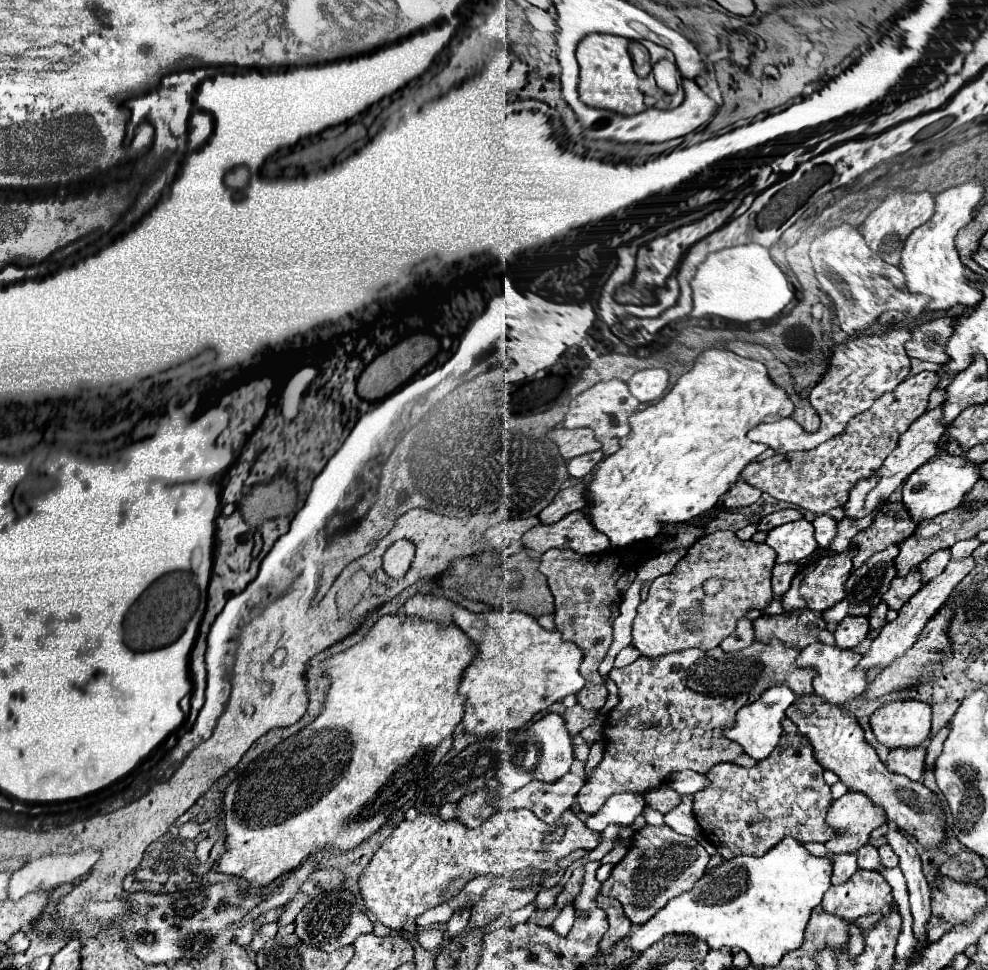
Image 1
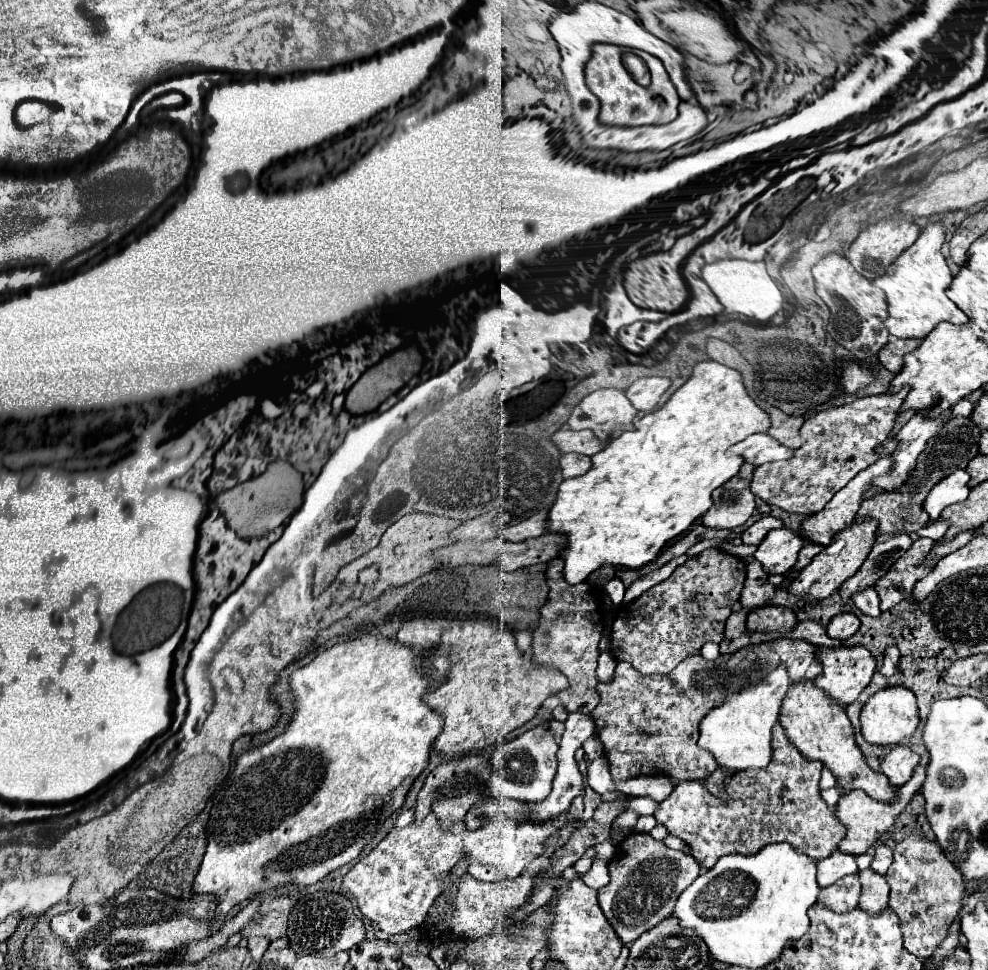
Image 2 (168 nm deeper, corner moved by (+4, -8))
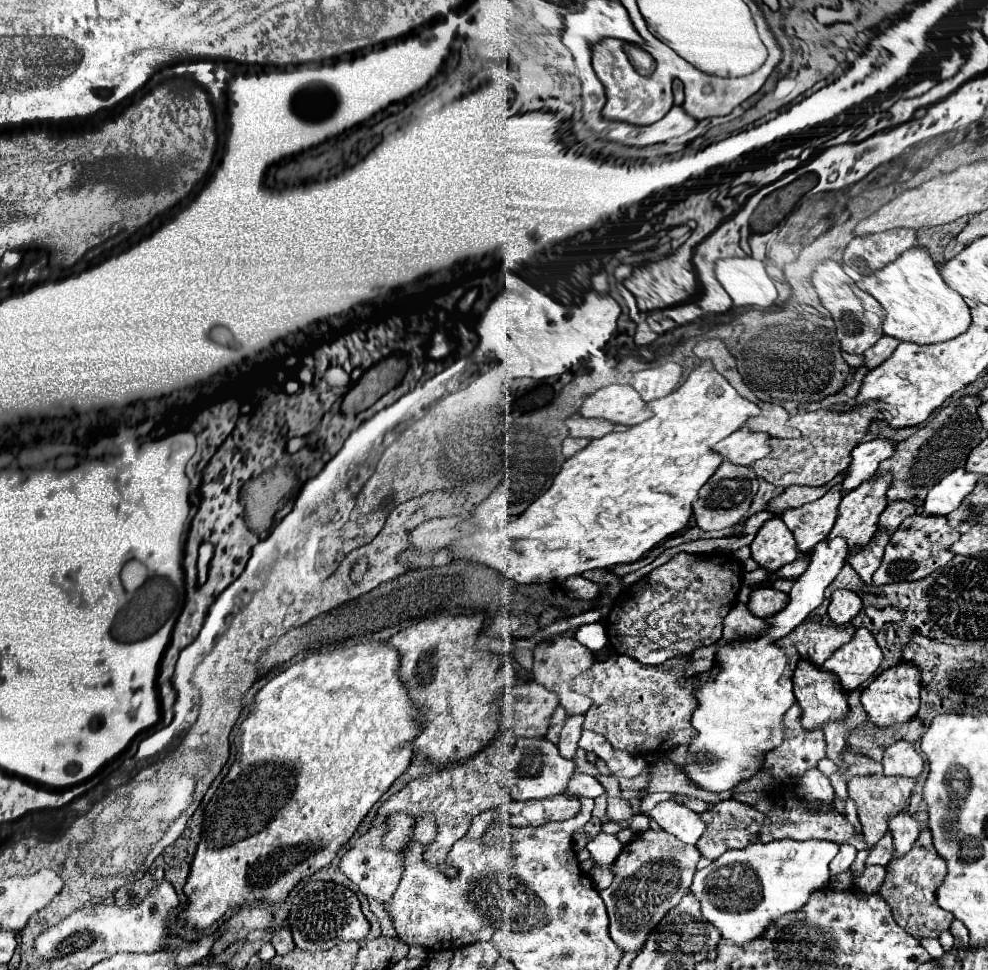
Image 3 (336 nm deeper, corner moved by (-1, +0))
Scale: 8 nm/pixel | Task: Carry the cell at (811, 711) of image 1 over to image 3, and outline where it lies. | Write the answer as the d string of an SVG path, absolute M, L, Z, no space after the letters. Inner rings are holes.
M801 659L797 663L797 669L793 671L793 693L795 693L797 703L803 709L803 727L805 729L823 727L829 721L841 719L849 711L845 693L839 687L839 677L831 675L831 671L821 671L819 665L815 665L815 663L807 661L807 659Z

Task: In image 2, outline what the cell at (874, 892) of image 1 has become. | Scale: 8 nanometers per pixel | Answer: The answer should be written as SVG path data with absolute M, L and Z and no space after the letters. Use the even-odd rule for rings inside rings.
M846 875L830 887L824 887L818 895L818 903L834 913L850 913L860 901L858 875Z

